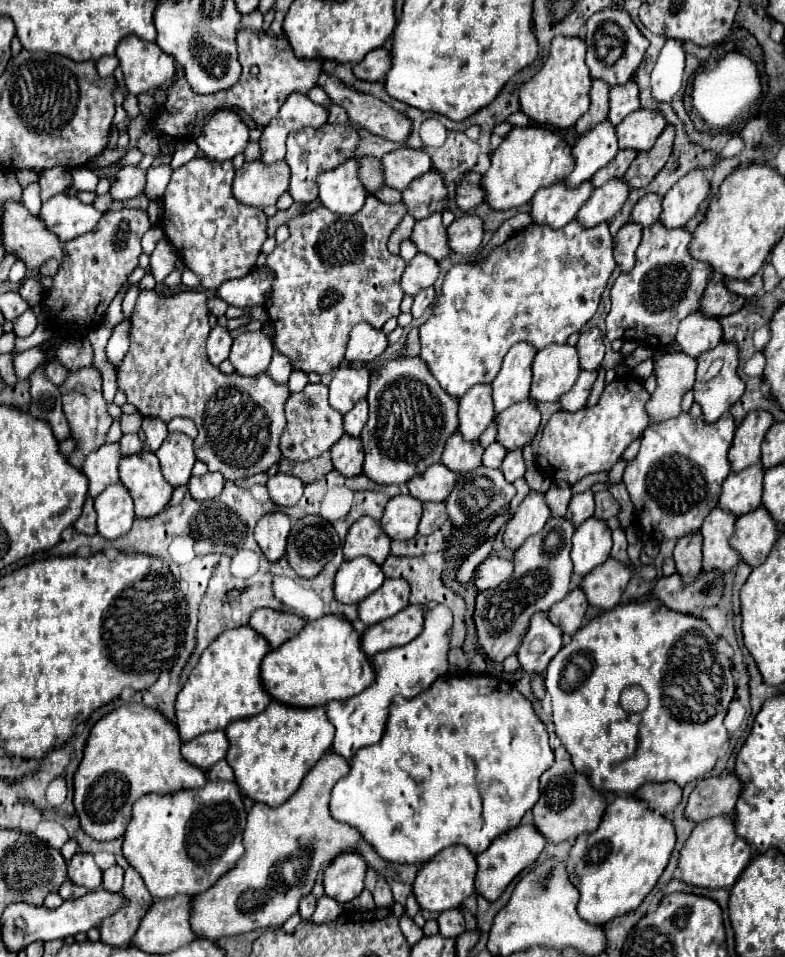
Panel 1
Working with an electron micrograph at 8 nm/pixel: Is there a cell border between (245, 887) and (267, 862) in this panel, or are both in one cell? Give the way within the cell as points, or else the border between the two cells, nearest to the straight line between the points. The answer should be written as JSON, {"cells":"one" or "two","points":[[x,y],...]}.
{"cells":"one","points":[[252,874]]}

